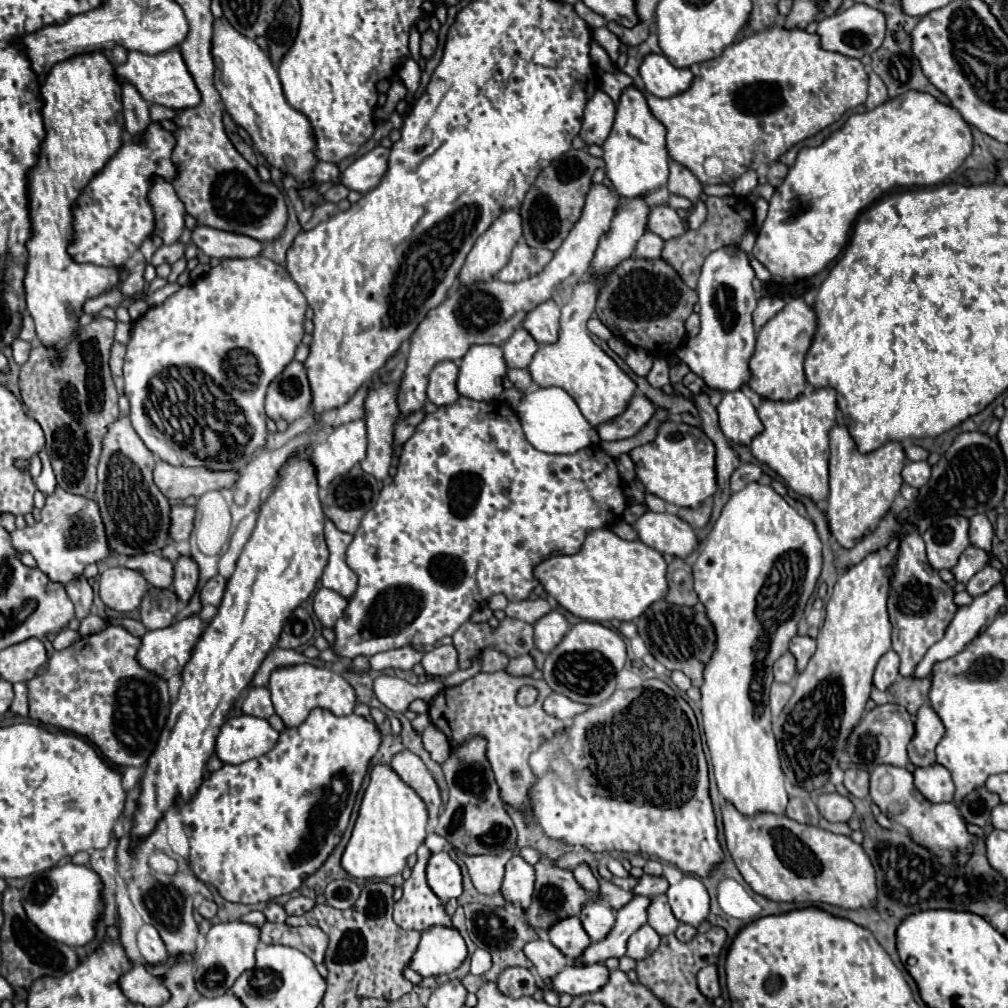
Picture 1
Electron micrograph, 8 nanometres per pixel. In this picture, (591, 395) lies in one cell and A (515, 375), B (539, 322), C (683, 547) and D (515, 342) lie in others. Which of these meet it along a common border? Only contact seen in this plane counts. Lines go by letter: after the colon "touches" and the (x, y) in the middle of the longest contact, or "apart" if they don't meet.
A: touches (531, 377)
B: touches (557, 331)
C: apart
D: touches (533, 356)

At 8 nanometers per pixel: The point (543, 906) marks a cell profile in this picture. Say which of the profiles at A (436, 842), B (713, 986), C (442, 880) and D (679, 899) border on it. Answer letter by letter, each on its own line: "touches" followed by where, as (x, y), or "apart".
A: apart
B: apart
C: apart
D: apart

